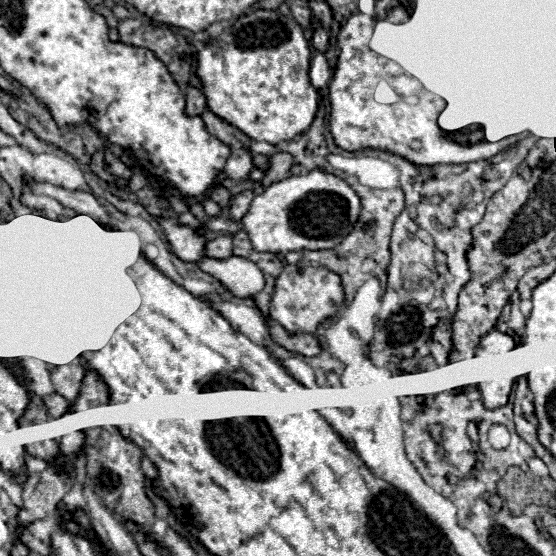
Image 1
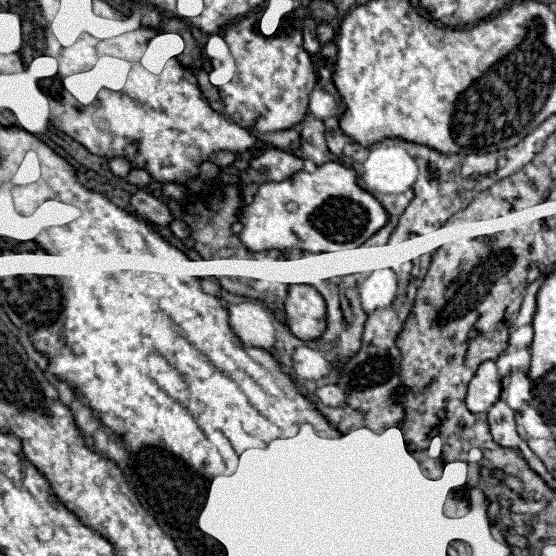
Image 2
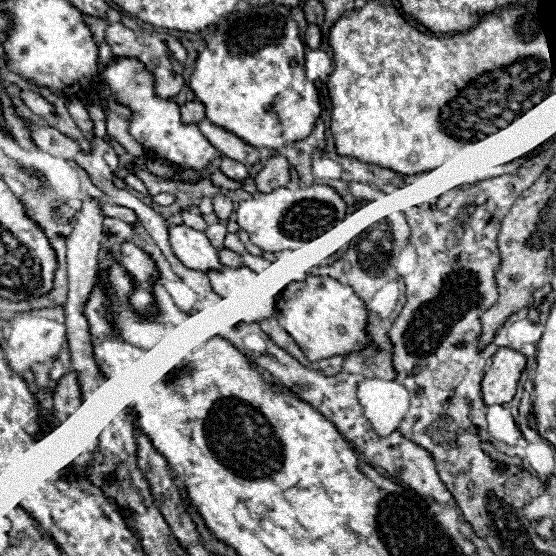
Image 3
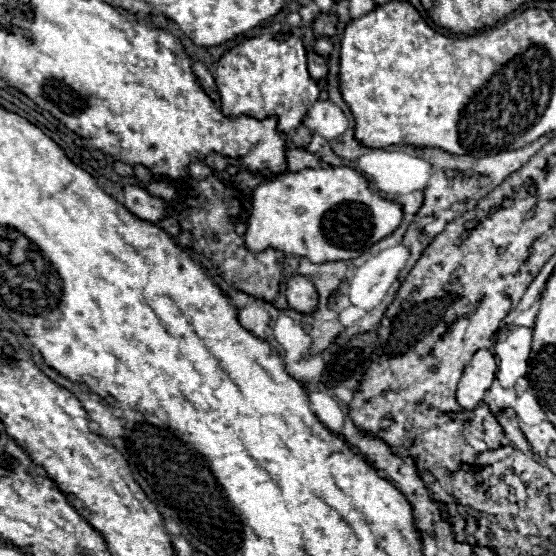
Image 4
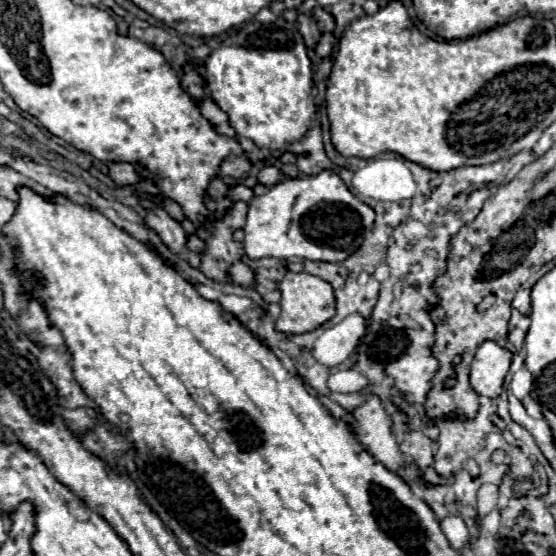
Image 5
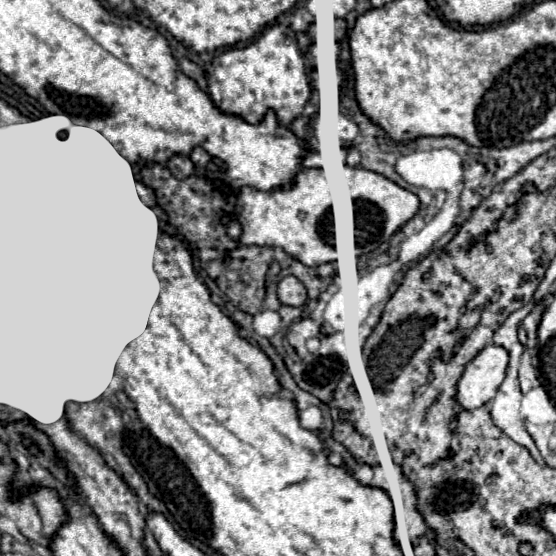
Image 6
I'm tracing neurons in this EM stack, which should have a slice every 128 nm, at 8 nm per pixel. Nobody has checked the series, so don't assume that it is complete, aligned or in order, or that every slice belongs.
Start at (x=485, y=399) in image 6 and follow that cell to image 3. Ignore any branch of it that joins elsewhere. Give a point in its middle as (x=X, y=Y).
(x=499, y=385)

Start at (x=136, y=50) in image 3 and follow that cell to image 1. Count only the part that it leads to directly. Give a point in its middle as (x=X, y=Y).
(x=174, y=51)

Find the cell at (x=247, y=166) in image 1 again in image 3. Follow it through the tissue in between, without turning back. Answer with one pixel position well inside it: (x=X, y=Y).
(x=237, y=171)

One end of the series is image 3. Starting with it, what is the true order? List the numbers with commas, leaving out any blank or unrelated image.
3, 1, 5, 2, 4, 6

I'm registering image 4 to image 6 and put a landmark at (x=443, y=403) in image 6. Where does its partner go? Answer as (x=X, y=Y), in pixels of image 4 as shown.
(x=435, y=405)

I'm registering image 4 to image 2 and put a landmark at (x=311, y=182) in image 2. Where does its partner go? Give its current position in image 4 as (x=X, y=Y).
(x=312, y=187)

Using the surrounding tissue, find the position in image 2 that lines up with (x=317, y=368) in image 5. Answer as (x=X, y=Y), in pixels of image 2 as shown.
(x=319, y=385)

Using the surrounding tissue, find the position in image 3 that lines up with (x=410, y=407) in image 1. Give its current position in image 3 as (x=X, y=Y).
(x=416, y=409)

